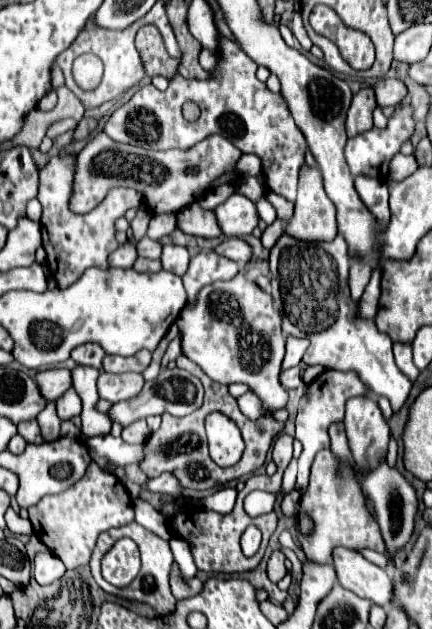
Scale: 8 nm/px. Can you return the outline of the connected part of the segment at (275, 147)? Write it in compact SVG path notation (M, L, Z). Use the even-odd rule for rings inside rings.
M223 38L219 52L221 62L211 80L185 80L183 76L175 76L165 92L159 92L153 84L143 86L127 104L113 112L103 128L105 134L115 142L133 144L147 150L187 150L207 136L219 134L233 142L241 152L261 156L267 188L295 202L299 170L305 164L307 152L305 136L297 128L283 96L273 94L265 82L257 80L257 64L239 48L237 42ZM185 100L193 100L201 108L201 116L195 122L187 122L181 114Z

